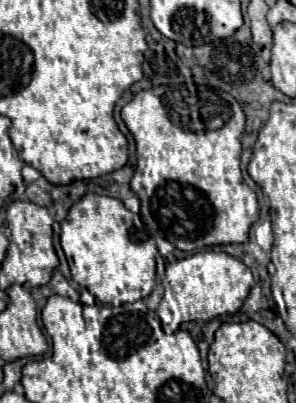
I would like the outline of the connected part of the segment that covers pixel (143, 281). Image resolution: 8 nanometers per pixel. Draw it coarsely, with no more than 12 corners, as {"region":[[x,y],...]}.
{"region":[[83,195],[61,223],[73,281],[101,303],[155,287],[155,239],[121,199]]}

